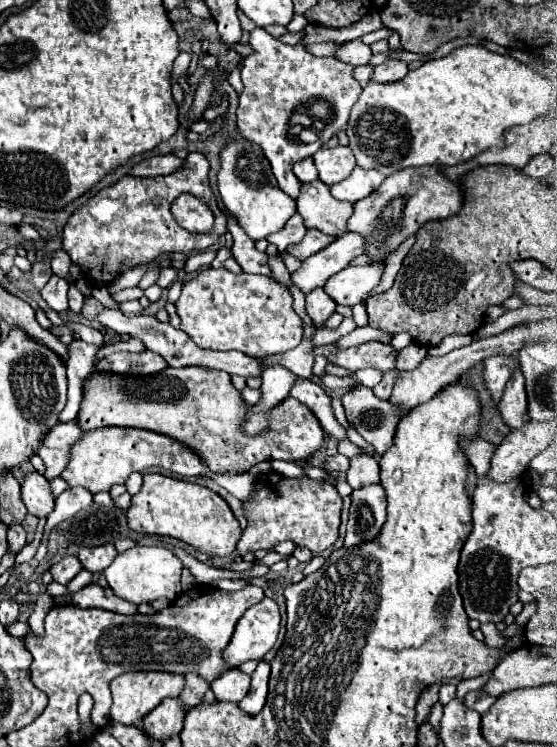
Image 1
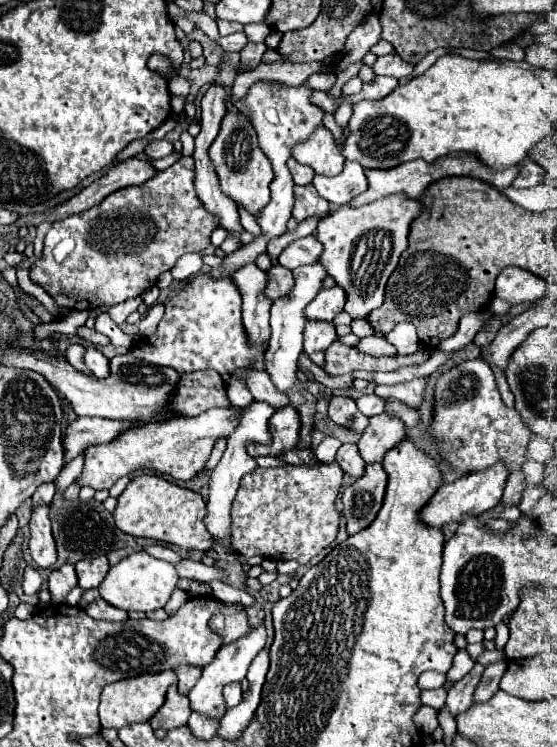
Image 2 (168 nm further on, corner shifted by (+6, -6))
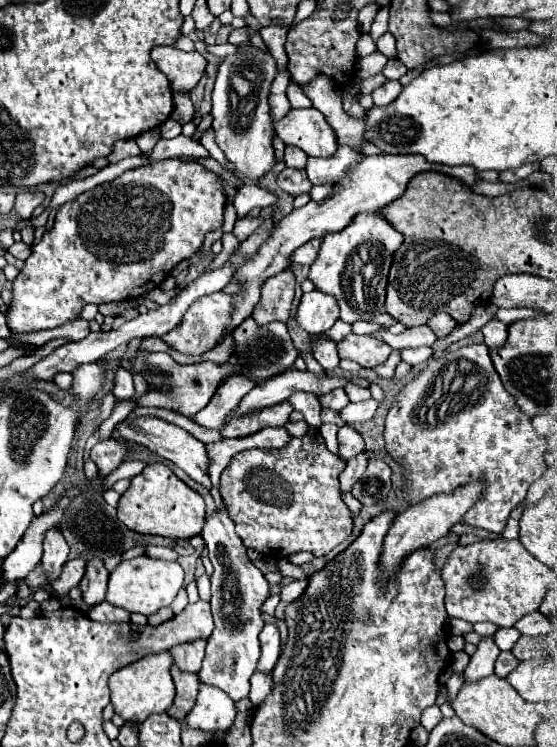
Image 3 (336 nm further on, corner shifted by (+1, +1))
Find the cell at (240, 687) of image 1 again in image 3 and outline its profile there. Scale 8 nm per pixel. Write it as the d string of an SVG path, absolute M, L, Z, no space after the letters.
M225 503L223 509L215 509L215 513L207 517L201 537L207 543L209 559L215 567L211 577L211 611L215 629L207 641L199 679L221 687L233 701L239 701L249 695L249 679L255 673L255 663L261 655L259 634L265 623L261 619L259 607L269 597L269 583L265 581L263 573L249 561L247 547L235 533L235 521L229 517Z

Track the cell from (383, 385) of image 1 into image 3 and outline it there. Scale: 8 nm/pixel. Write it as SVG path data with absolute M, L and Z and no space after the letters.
M371 397L371 399L361 401L361 403L349 403L349 407L345 407L339 415L345 423L365 423L365 421L373 419L377 407L379 407L377 399Z

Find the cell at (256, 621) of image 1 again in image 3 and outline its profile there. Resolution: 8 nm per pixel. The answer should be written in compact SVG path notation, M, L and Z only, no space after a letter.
M201 681L197 703L185 723L203 731L225 731L231 727L235 715L235 701L229 699L229 695L219 687Z

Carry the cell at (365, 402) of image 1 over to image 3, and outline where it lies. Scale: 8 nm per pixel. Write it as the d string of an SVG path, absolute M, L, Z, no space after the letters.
M333 389L333 391L325 393L325 395L321 395L319 401L321 401L323 407L333 409L333 411L341 411L343 407L349 405L349 397L347 397L345 389Z

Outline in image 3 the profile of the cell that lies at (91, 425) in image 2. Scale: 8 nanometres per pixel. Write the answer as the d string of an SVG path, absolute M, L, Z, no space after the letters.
M147 415L147 417L135 417L135 419L123 419L117 423L117 433L123 441L135 441L135 443L141 443L145 447L149 447L153 453L173 461L179 469L183 469L191 479L199 481L201 485L205 485L207 489L211 489L211 479L209 479L209 465L211 465L211 459L207 455L207 447L205 443L197 441L193 435L189 435L185 429L177 427L177 425L171 425L159 417L153 417L153 415Z

